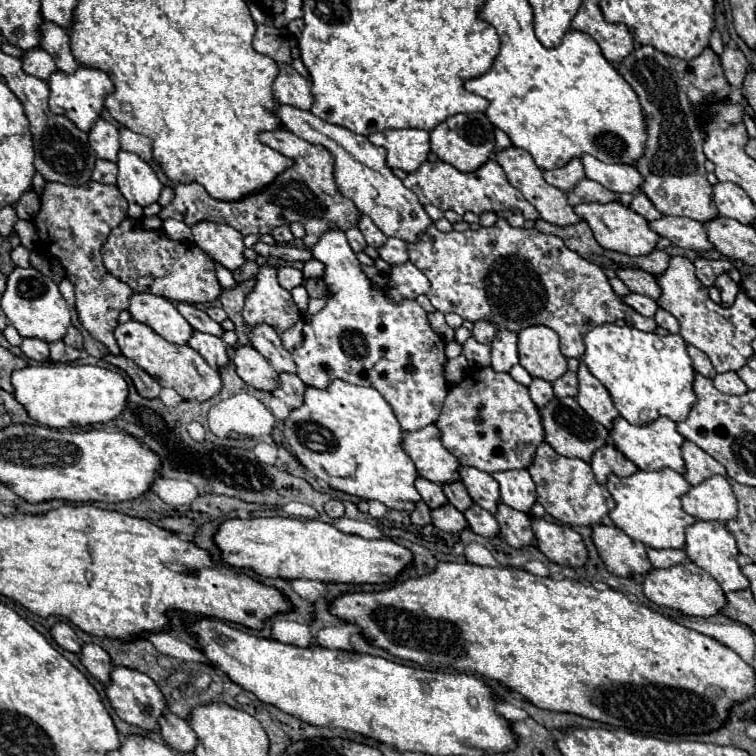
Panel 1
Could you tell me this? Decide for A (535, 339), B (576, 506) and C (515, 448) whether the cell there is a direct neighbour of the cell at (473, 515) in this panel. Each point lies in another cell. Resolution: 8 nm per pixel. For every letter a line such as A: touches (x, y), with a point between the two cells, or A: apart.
A: apart
B: apart
C: apart

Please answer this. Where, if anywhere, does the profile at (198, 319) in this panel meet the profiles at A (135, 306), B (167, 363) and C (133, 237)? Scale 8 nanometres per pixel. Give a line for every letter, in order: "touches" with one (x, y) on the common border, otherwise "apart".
A: touches (183, 317)
B: apart
C: touches (186, 303)

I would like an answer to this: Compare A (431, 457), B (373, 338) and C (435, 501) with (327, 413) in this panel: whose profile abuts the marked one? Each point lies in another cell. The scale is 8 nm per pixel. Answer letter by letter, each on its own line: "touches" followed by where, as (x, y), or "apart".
A: touches (408, 455)
B: touches (363, 386)
C: touches (416, 488)

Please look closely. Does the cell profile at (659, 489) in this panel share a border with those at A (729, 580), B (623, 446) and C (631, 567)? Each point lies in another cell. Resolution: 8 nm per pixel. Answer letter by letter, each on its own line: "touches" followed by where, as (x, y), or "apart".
A: touches (684, 532)
B: touches (662, 467)
C: touches (626, 533)

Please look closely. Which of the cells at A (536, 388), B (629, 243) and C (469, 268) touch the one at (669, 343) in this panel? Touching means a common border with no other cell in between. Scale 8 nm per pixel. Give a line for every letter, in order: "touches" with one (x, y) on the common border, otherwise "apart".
A: apart
B: apart
C: touches (588, 331)

